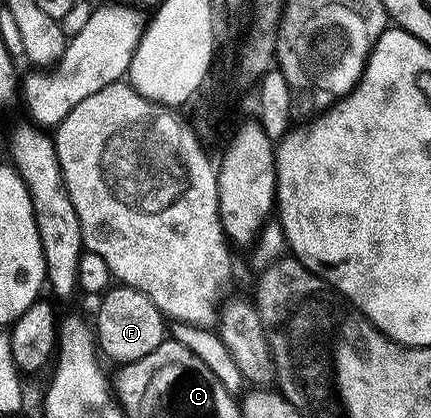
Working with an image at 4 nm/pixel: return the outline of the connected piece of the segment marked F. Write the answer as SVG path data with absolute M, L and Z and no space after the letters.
M114 286L101 297L100 302L102 305L98 308L98 324L96 320L96 342L107 361L115 360L118 366L135 364L140 362L140 358L148 358L152 350L160 350L160 346L166 343L167 317L162 315L148 294L140 294L140 290L135 288Z

